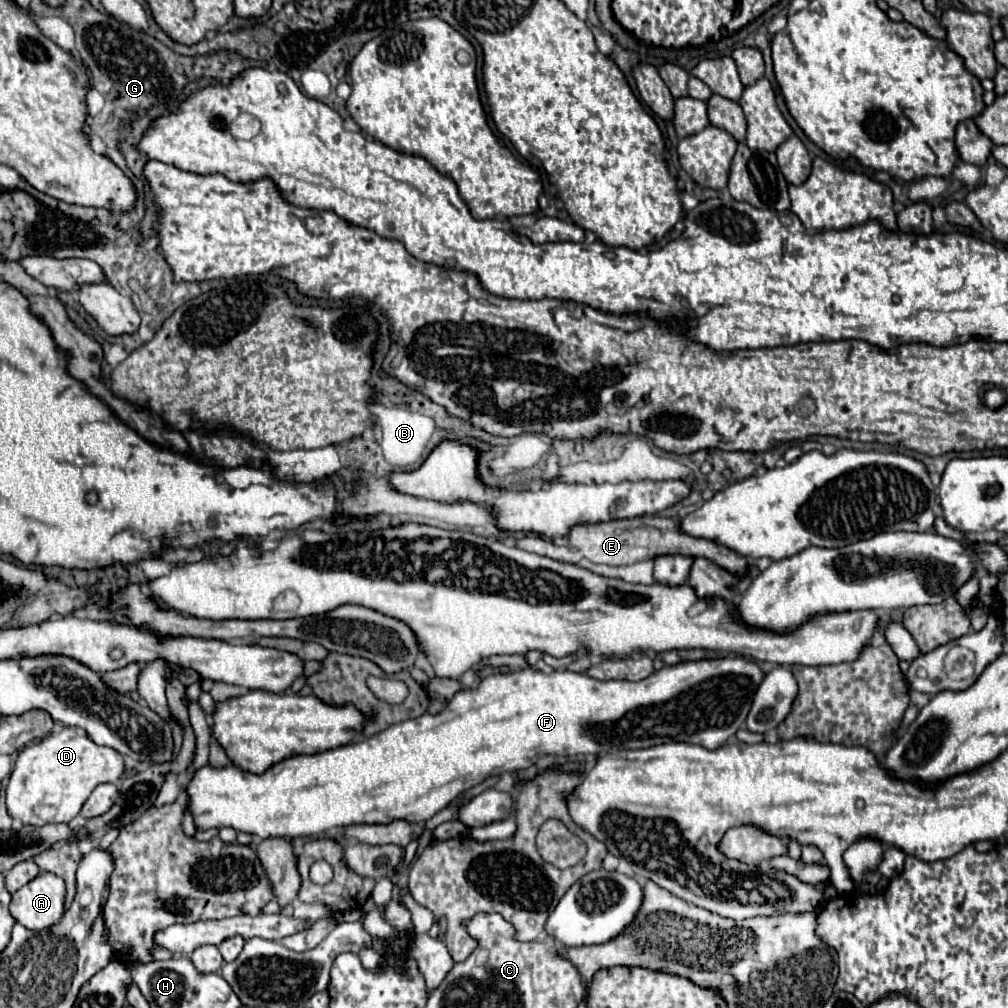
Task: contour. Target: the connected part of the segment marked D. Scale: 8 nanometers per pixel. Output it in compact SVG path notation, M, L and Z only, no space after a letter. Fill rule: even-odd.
M64 727L60 733L46 735L18 753L6 787L8 815L26 825L68 823L80 813L84 801L90 797L96 785L118 783L122 773L124 759L116 749L100 747L90 737ZM40 807L54 809L54 813L40 813Z

